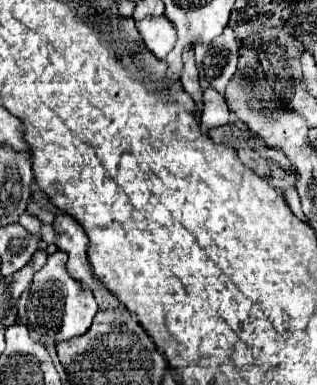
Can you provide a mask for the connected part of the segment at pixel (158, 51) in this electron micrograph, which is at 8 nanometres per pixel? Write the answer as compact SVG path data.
M150 16L140 20L138 32L142 34L144 46L158 58L164 60L166 54L174 48L176 42L176 30L164 16Z

